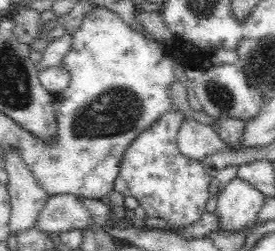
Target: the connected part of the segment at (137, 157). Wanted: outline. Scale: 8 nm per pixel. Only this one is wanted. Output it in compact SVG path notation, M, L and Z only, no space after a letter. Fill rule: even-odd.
M170 112L161 117L156 123L153 123L145 132L138 135L138 137L125 149L121 163L119 165L119 172L112 183L112 190L117 191L119 195L125 197L135 197L138 205L143 208L147 218L163 218L171 223L171 231L179 229L179 227L187 227L193 225L195 221L199 221L206 213L206 203L210 198L207 191L207 185L211 179L205 174L204 167L199 160L189 160L179 150L177 135L182 129L184 123L184 115L182 113Z

